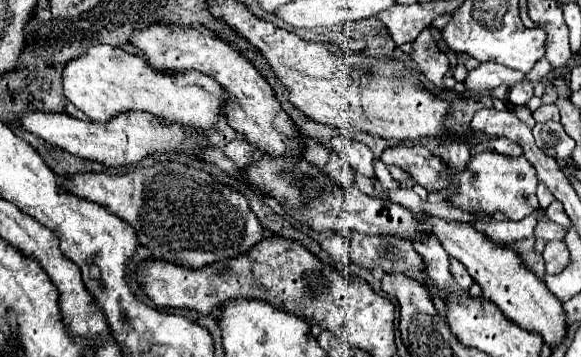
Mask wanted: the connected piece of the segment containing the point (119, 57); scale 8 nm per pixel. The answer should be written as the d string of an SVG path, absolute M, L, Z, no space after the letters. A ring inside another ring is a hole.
M92 45L86 53L68 61L62 69L62 93L92 121L108 121L126 109L142 109L168 123L178 121L184 127L204 131L218 121L220 107L226 99L224 89L208 75L196 71L182 75L156 73L142 63L142 57L112 45Z

